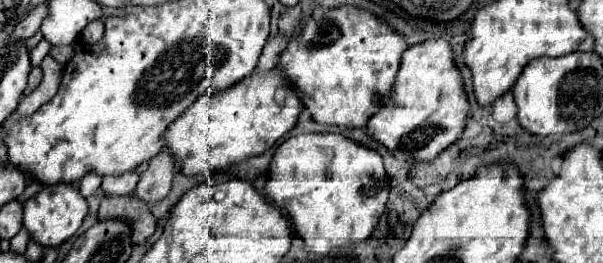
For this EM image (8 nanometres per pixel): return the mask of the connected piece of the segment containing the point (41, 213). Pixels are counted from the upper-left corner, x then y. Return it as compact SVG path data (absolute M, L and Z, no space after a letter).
M53 184L43 186L39 194L31 196L25 202L23 224L29 230L31 238L41 246L61 246L67 238L71 238L79 230L85 216L87 216L87 200L81 194L81 190L71 184Z

